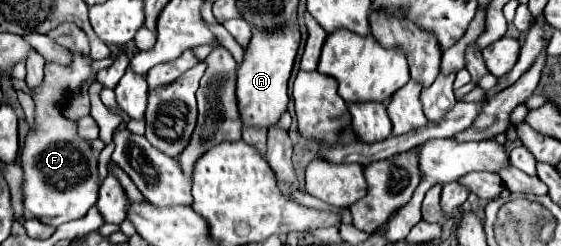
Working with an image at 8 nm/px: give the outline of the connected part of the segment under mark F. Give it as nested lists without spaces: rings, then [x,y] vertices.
[[[72,53],[70,67],[46,63],[44,71],[44,83],[34,91],[36,127],[28,133],[22,151],[24,219],[38,219],[44,225],[58,227],[72,219],[84,217],[98,199],[98,163],[92,155],[88,141],[76,135],[74,121],[62,115],[62,107],[68,103],[70,89],[78,87],[84,79],[90,77],[90,57]]]

